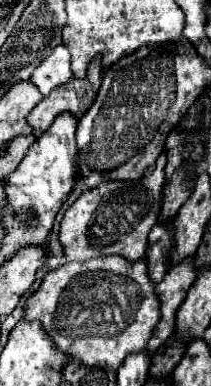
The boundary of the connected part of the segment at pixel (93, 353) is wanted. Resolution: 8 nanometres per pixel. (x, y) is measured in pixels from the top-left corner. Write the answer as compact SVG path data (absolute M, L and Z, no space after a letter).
M123 256L67 262L61 268L47 272L43 284L39 286L37 292L33 292L27 298L23 310L25 310L25 320L41 322L43 330L53 340L55 348L61 350L65 356L69 356L73 362L111 370L117 370L123 364L125 356L145 350L145 344L153 328L157 326L157 320L161 318L157 296L153 292L153 282L147 276L145 260L129 262Z

